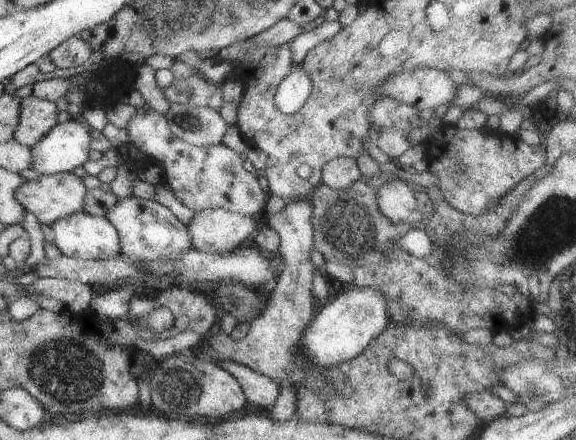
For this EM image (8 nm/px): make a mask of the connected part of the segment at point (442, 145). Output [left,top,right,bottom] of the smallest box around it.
[425,126,547,216]

